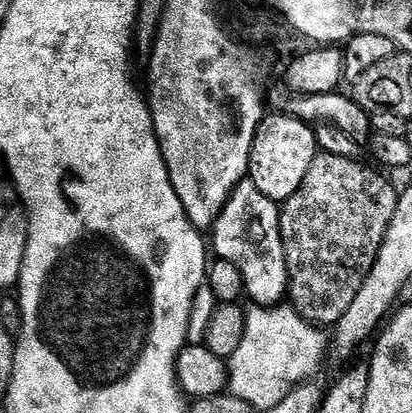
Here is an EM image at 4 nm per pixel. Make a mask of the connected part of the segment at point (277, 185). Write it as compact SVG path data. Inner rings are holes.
M269 112L261 119L251 144L249 157L248 181L263 192L272 202L283 204L303 184L303 176L307 176L307 168L317 158L317 147L314 127L308 122L301 122L291 115Z

